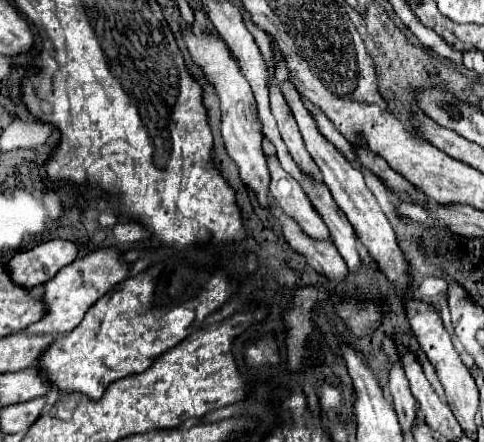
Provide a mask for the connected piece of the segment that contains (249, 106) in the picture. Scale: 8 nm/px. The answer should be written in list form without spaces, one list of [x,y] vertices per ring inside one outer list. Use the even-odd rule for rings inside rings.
[[[180,21],[180,31],[182,31],[182,39],[192,55],[192,61],[202,69],[204,79],[214,87],[214,91],[220,99],[220,111],[222,111],[220,133],[224,139],[226,153],[238,165],[242,181],[248,183],[256,191],[262,205],[268,205],[268,201],[270,201],[270,197],[268,197],[268,167],[266,167],[266,157],[262,151],[262,129],[260,129],[260,123],[256,117],[256,101],[252,97],[248,81],[240,73],[238,63],[232,57],[230,49],[216,33],[204,31],[200,35],[196,35],[194,25],[188,21]]]

